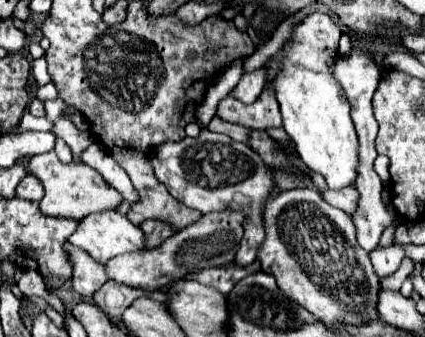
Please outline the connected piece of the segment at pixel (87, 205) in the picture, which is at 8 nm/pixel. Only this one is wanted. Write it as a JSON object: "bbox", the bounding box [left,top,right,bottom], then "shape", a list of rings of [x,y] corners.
{"bbox":[29,152,123,220],"shape":[[[45,152],[45,154],[37,154],[29,160],[29,172],[39,178],[39,182],[43,184],[45,196],[39,202],[39,210],[47,216],[59,216],[59,218],[73,218],[73,220],[81,220],[87,214],[93,212],[101,212],[101,210],[113,210],[115,206],[121,204],[123,196],[109,186],[101,174],[81,162],[71,162],[71,164],[63,164],[55,152]]]}

